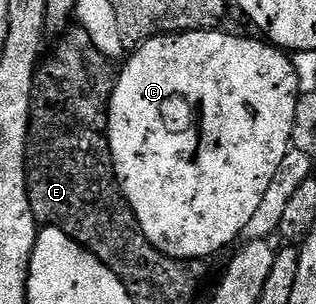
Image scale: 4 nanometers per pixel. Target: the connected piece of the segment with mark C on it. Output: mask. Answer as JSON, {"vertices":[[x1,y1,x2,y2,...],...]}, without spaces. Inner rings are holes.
{"vertices":[[221,28,189,30,186,34,163,34,149,38,124,59,125,67,122,70,120,67,113,83,107,133,117,182,125,193,125,199,129,201,129,207,135,212,137,225,141,227,147,240,152,246,159,248,159,252,172,258,209,260,212,254,217,254,224,246,231,245,237,237,240,239,251,216,255,216,255,211,259,209,259,203,267,193,267,186,271,184,271,180,275,180,275,172,279,170,279,164,283,164,283,156,287,156,293,146,293,125,299,87,292,57,268,41,240,38,237,34,224,34,223,31]]}

